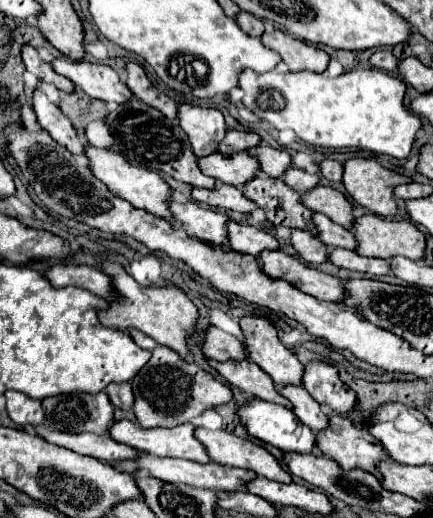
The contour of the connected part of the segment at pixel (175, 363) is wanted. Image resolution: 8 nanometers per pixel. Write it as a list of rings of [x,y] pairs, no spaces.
[[[128,328],[128,334],[140,346],[158,346],[152,350],[152,358],[148,360],[148,364],[132,378],[132,390],[134,390],[132,412],[136,414],[136,420],[140,426],[174,428],[178,424],[196,420],[208,408],[216,408],[232,400],[230,388],[218,382],[212,374],[208,374],[200,366],[180,360],[176,352],[172,352],[170,348],[164,348],[162,344],[156,344],[152,338],[144,336],[142,332],[136,332],[136,328]]]

